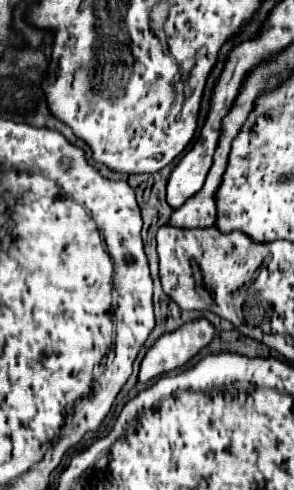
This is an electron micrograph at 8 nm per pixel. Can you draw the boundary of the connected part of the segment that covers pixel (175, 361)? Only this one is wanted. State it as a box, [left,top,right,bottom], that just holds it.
[139,318,215,382]

